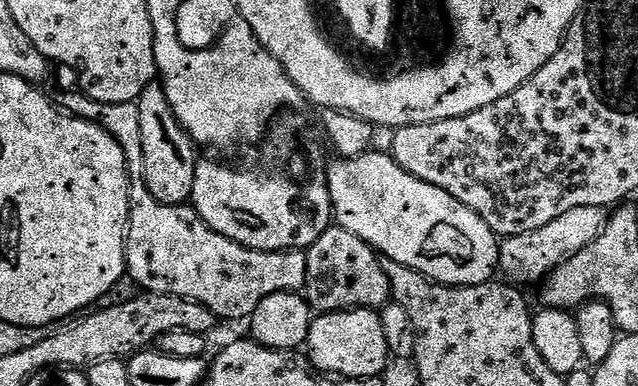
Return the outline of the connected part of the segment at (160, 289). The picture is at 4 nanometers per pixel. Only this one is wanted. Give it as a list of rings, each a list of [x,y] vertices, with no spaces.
[[[81,90],[66,92],[60,104],[69,115],[100,124],[124,150],[130,171],[130,223],[126,225],[126,270],[150,294],[179,296],[208,306],[219,321],[253,316],[264,298],[277,292],[301,293],[306,287],[306,252],[261,252],[216,234],[189,204],[161,204],[148,194],[142,173],[140,110],[137,103],[96,102]]]

